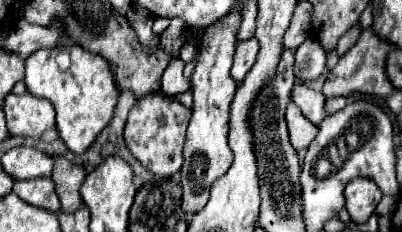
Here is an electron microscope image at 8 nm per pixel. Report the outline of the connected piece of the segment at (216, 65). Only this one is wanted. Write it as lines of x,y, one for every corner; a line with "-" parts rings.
224,18
216,24
218,28
208,28
202,34
200,56
196,62
196,72
192,72
192,120
188,126
188,142
184,146
184,166
182,166
182,202
184,212
194,214
204,208
208,200
208,186
220,178
230,162
232,152
228,150
228,106
236,92
236,82
230,76
232,54
236,46
236,18

